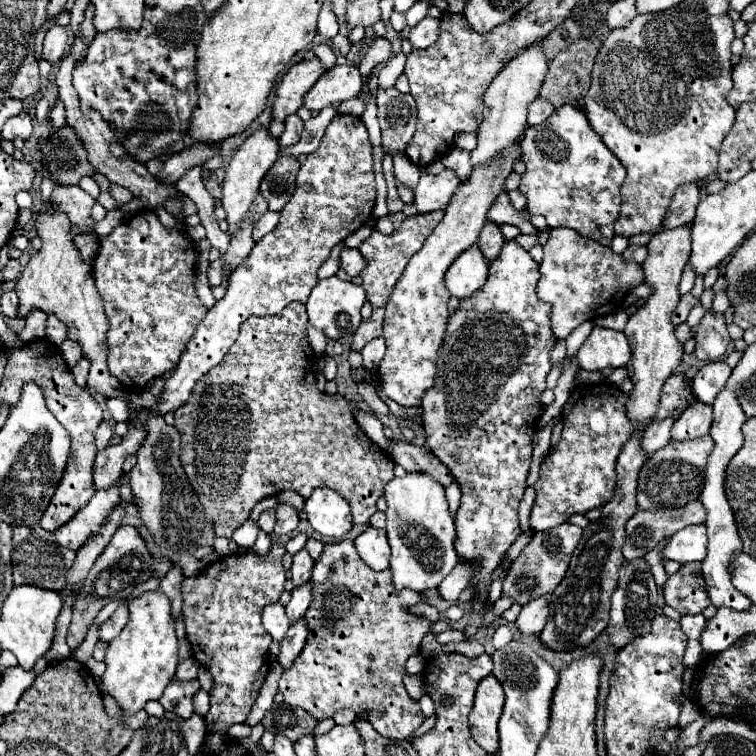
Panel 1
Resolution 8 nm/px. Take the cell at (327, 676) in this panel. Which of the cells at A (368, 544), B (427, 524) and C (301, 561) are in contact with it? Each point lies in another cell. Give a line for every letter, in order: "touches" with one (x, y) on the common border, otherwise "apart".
A: touches (364, 561)
B: touches (402, 588)
C: touches (312, 570)

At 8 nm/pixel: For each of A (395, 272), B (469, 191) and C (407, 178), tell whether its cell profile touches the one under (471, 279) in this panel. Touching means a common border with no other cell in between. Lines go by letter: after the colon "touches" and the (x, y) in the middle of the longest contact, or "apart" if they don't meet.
A: apart
B: touches (452, 263)
C: apart

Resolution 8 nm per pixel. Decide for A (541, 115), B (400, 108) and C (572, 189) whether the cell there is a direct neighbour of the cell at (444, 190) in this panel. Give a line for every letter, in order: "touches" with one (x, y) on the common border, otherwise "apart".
A: apart
B: apart
C: apart

